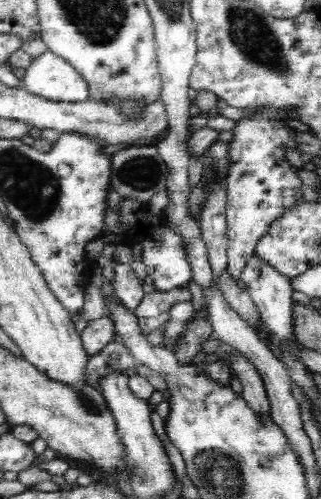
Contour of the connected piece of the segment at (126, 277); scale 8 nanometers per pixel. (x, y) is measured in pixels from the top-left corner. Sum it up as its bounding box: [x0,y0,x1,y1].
[114,261,145,312]

